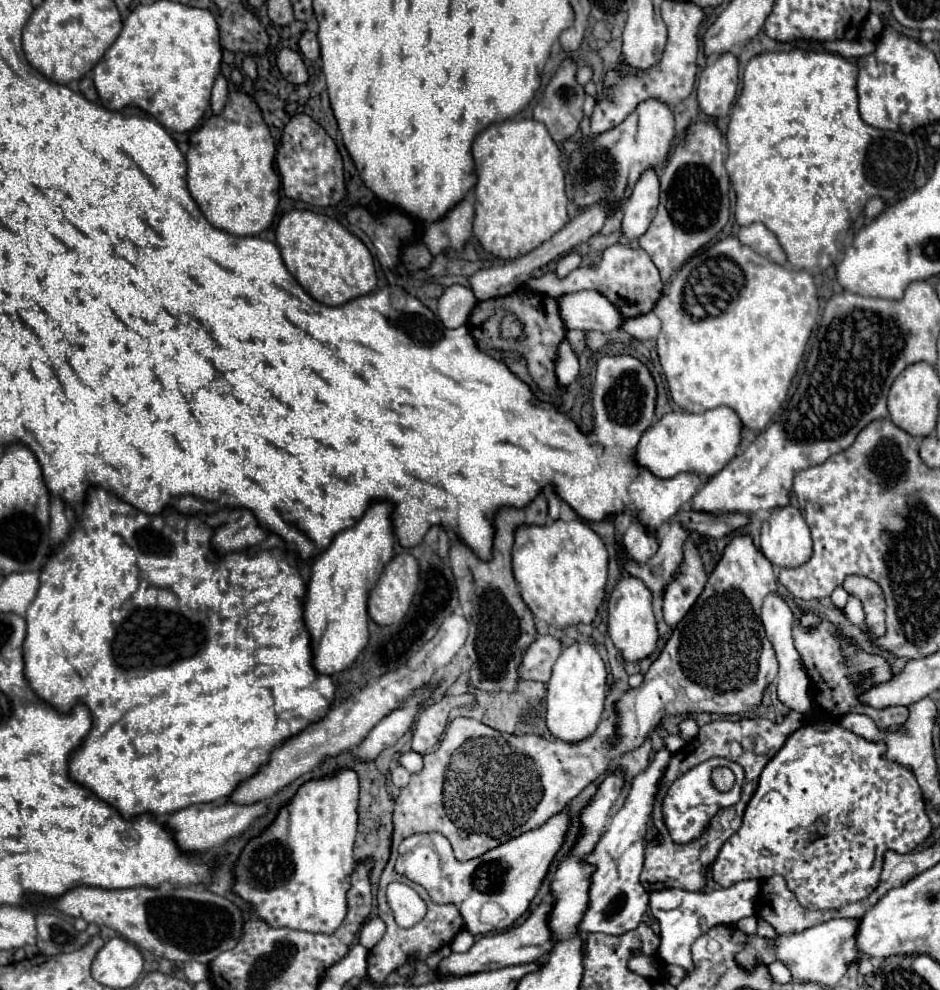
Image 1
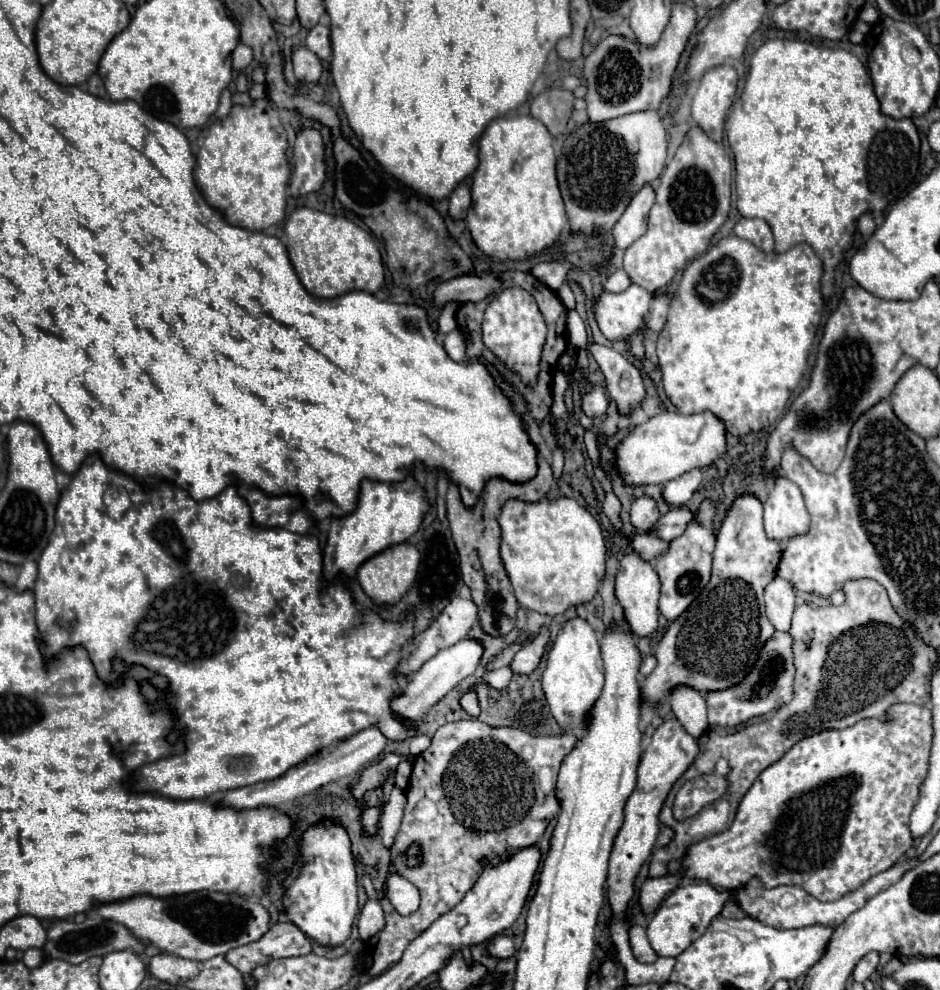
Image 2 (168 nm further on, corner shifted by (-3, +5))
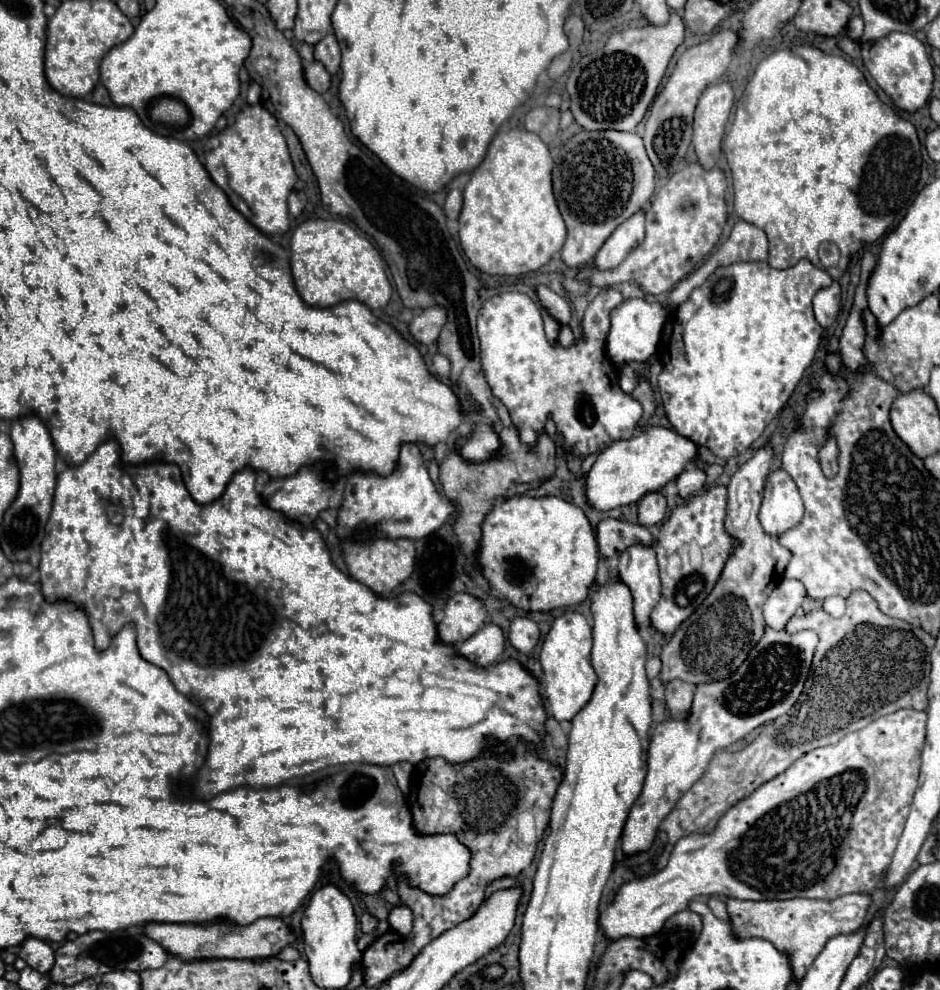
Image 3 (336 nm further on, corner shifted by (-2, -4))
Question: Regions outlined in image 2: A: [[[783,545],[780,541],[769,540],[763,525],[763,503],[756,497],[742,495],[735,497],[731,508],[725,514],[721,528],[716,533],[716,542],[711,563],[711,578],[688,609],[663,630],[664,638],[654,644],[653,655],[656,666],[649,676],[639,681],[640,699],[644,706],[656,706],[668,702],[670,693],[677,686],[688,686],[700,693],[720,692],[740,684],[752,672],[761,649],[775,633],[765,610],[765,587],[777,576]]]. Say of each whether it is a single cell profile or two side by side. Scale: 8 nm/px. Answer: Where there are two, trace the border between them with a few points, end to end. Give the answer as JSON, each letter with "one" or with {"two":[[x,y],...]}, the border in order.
{"A":"one"}

